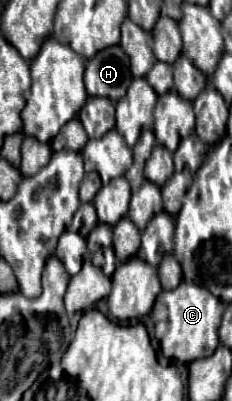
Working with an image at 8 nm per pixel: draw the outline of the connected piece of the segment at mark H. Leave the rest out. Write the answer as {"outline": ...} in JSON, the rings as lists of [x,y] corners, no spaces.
{"outline":[[[109,46],[109,48],[97,52],[91,60],[87,60],[87,66],[85,66],[85,88],[87,88],[89,96],[105,96],[105,98],[117,102],[119,98],[125,96],[131,80],[133,80],[133,76],[129,72],[129,58],[121,50],[121,46]]]}

